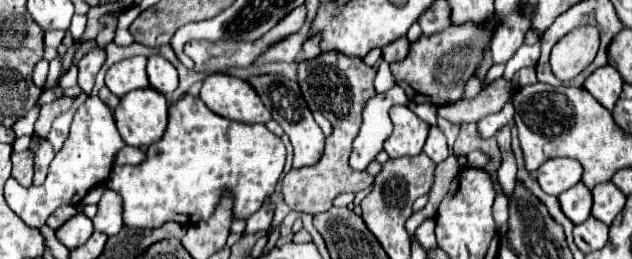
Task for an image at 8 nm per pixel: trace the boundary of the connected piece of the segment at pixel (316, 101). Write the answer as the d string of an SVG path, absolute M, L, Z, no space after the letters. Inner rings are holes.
M334 51L320 53L312 61L298 63L298 85L302 89L302 95L312 111L320 111L332 123L332 135L326 137L324 155L316 165L292 169L284 177L282 193L292 211L318 215L332 207L332 201L338 193L358 193L372 185L372 175L368 175L366 171L354 171L348 165L348 157L352 151L352 141L358 135L358 127L362 123L362 107L366 99L370 99L370 95L376 93L372 85L374 75L376 71L364 65L362 59L350 59Z

